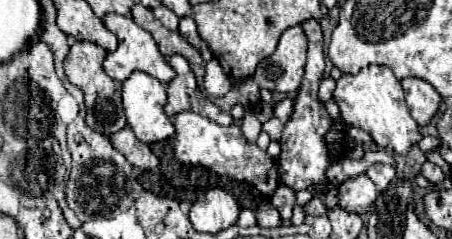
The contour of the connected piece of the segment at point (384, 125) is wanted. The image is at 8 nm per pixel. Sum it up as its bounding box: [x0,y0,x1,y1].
[333,64,423,154]

